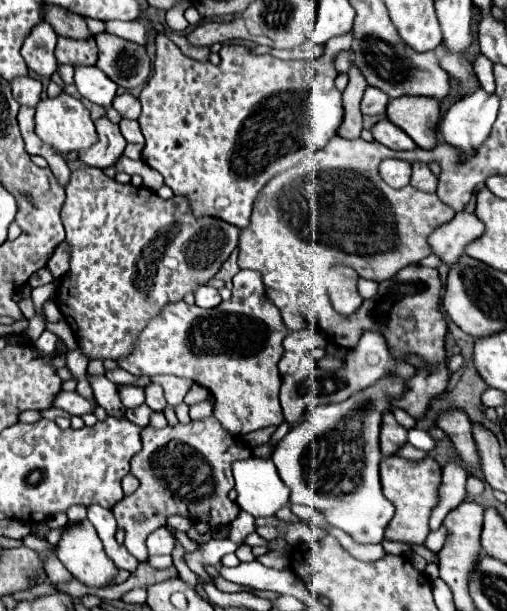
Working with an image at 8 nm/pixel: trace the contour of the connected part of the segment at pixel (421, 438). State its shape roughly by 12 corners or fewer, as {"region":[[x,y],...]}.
{"region":[[409,430],[409,444],[425,452],[435,442],[425,430]]}

